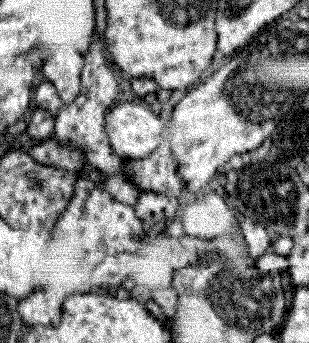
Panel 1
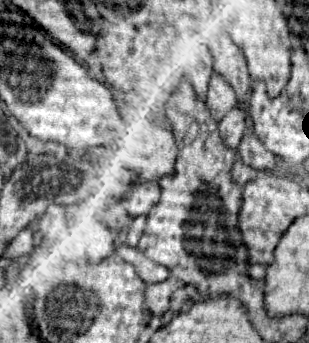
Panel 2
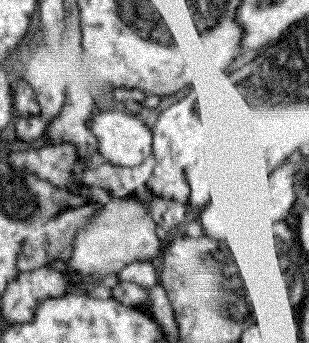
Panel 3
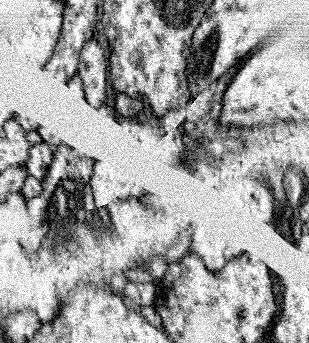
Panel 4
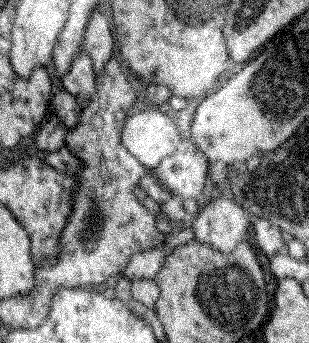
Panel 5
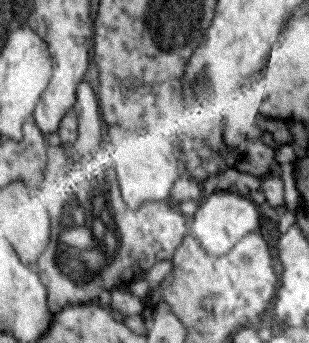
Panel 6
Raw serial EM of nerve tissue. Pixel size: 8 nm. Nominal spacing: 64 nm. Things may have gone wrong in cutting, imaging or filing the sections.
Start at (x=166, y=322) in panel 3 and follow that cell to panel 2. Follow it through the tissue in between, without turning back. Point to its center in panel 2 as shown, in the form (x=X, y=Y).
(x=156, y=296)

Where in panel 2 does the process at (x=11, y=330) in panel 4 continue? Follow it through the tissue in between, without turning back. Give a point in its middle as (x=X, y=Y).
(x=193, y=231)

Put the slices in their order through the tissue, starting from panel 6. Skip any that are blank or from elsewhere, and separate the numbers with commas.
6, 4, 2, 5, 1, 3

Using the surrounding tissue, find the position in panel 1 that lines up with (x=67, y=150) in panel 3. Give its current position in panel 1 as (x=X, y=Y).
(x=83, y=136)

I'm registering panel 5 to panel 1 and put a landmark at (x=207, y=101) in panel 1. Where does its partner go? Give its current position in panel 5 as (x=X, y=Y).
(x=223, y=104)

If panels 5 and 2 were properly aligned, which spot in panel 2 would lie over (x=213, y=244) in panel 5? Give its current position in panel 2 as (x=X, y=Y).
(x=85, y=253)

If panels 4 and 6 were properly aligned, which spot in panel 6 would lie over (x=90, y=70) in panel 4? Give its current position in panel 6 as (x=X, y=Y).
(x=83, y=101)

